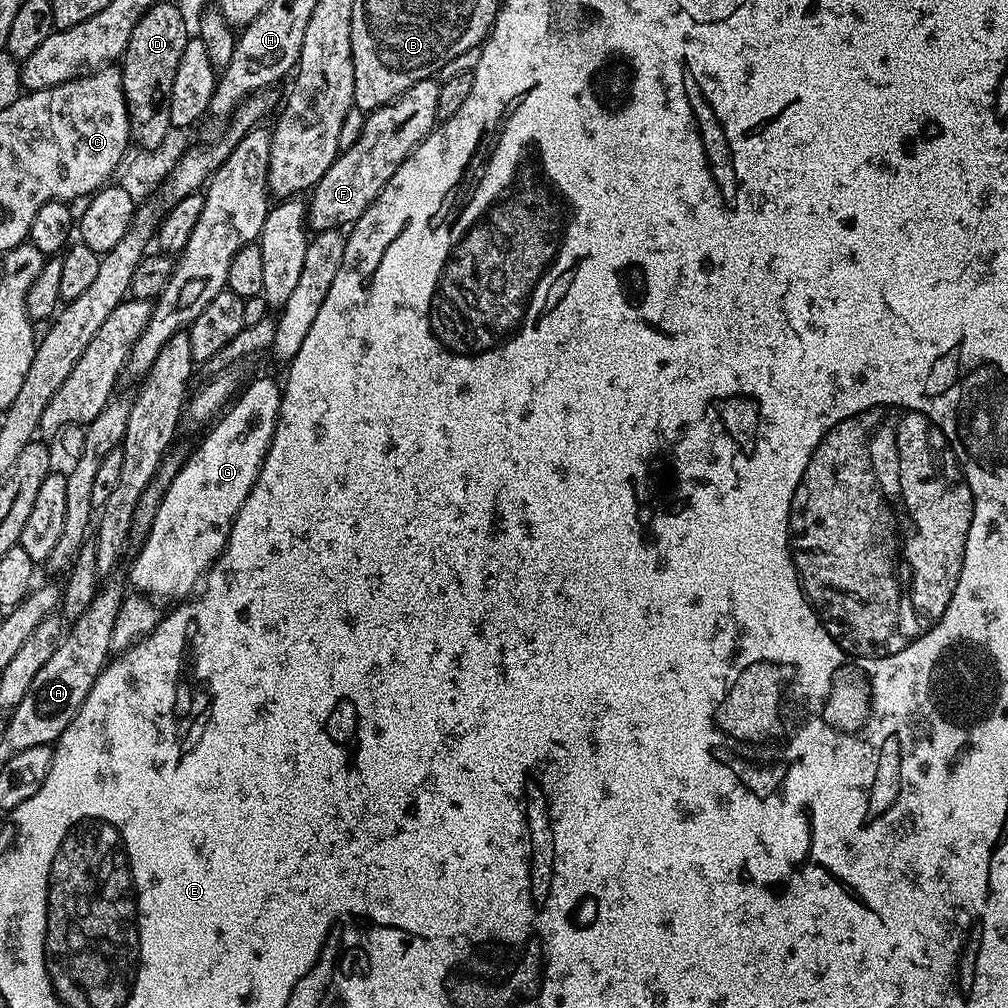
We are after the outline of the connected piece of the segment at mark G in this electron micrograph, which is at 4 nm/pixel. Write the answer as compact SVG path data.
M256 380L249 386L248 393L246 392L247 388L243 395L207 429L208 437L190 452L174 482L170 482L162 498L162 506L158 506L158 514L154 514L154 526L150 526L148 537L139 545L140 553L133 560L132 569L128 572L133 586L136 587L133 589L137 593L159 598L161 601L172 600L171 602L180 602L191 597L201 587L209 568L216 563L228 545L228 535L236 521L238 510L242 510L242 502L246 502L262 470L264 455L272 445L280 413L282 388L279 383L275 384L272 380Z

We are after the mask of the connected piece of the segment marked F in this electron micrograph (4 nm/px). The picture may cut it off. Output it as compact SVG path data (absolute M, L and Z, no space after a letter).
M436 78L423 80L410 86L410 90L406 90L397 100L392 100L365 115L358 142L354 142L350 150L341 152L330 170L326 170L316 187L311 189L312 200L307 201L307 206L308 226L313 233L351 226L372 205L386 182L394 178L394 170L398 170L398 166L406 162L409 154L436 127L440 85L441 81Z

